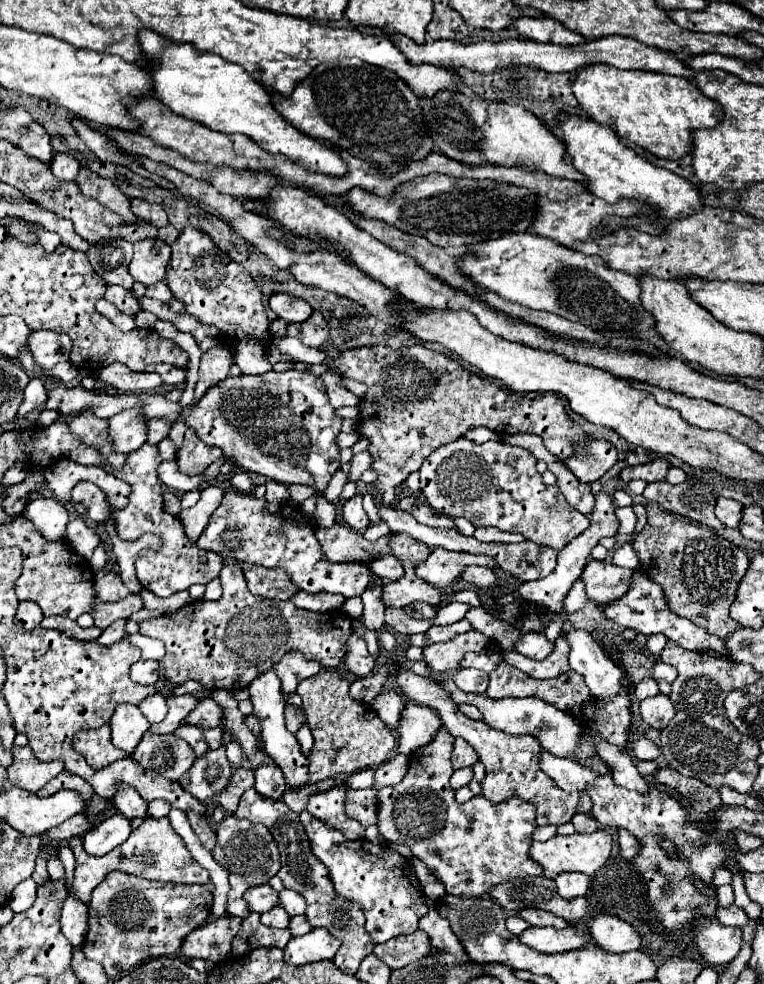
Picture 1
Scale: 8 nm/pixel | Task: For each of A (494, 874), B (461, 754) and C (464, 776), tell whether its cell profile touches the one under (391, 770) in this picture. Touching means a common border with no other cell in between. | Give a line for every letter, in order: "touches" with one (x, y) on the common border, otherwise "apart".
A: touches (402, 777)
B: apart
C: apart

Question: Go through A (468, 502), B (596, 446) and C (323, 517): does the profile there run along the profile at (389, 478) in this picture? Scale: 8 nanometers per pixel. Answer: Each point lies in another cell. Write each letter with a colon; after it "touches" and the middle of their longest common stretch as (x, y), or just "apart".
A: touches (436, 448)
B: touches (577, 450)
C: apart

